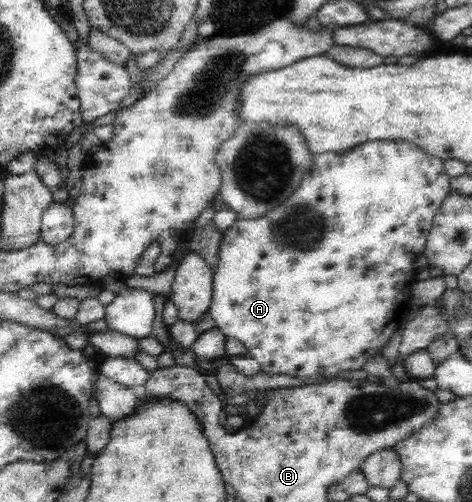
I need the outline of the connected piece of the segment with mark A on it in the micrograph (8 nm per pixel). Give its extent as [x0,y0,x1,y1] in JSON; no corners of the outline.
[208,140,452,377]

